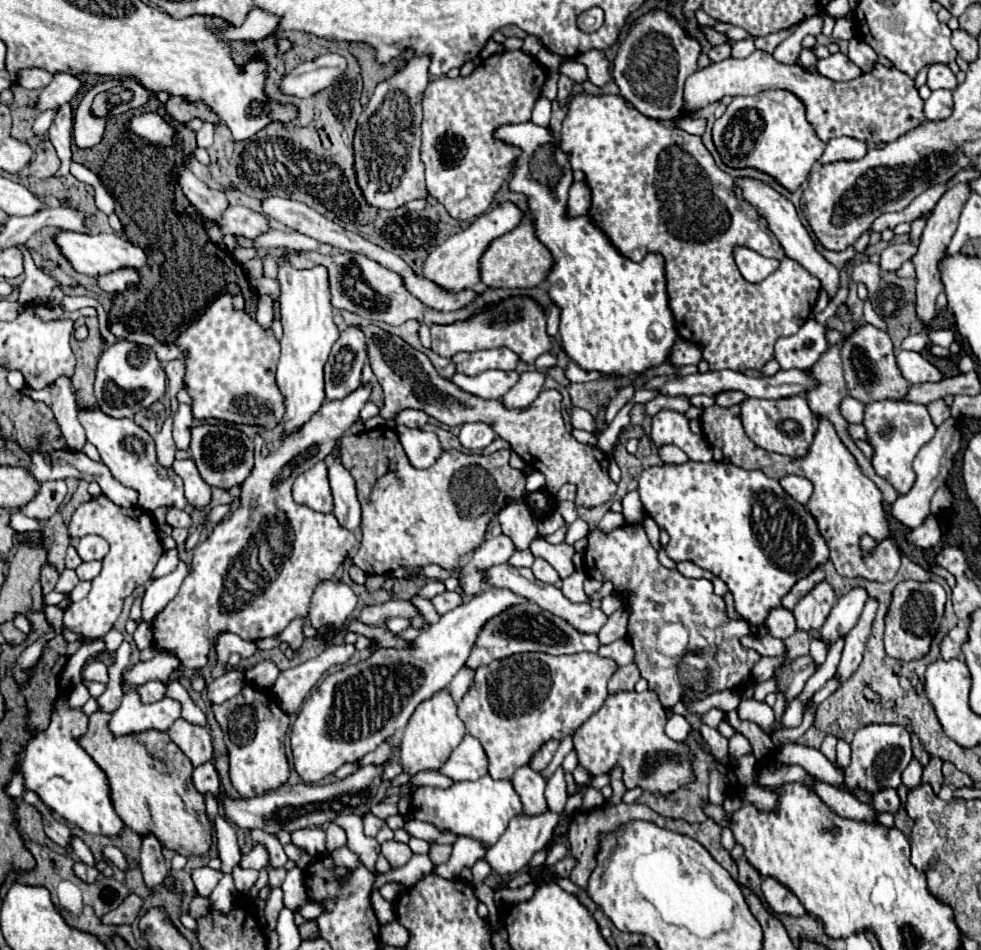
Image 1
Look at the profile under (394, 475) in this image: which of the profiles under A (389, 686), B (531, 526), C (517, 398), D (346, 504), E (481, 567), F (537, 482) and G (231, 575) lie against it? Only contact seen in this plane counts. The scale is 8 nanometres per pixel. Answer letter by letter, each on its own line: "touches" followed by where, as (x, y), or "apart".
A: apart
B: touches (517, 502)
C: apart
D: touches (354, 485)
E: touches (471, 553)
F: touches (525, 487)
G: touches (340, 438)

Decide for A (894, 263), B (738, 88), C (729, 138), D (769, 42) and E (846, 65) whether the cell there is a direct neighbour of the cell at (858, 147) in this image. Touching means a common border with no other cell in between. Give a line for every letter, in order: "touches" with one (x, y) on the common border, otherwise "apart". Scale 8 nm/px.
A: apart
B: touches (849, 136)
C: touches (821, 154)
D: apart
E: apart

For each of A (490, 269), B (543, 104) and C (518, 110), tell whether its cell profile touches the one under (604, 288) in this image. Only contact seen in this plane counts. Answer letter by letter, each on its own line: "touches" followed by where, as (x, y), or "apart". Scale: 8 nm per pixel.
A: touches (546, 247)
B: touches (539, 125)
C: touches (511, 144)

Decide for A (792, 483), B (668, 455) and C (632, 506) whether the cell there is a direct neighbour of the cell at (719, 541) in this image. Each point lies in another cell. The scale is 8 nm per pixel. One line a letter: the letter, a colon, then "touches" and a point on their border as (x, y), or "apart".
A: touches (789, 494)
B: touches (676, 464)
C: touches (641, 503)

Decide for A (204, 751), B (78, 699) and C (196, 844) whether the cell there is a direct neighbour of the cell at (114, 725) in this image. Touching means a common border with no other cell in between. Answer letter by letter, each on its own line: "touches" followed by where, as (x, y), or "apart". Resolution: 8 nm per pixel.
A: touches (173, 723)
B: apart
C: touches (129, 734)

